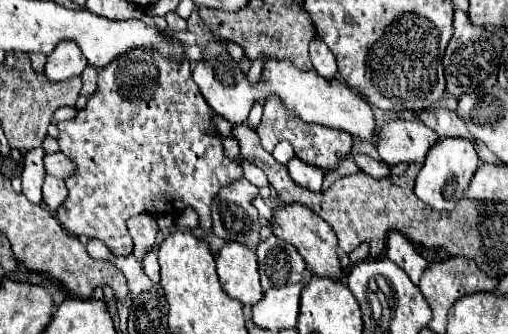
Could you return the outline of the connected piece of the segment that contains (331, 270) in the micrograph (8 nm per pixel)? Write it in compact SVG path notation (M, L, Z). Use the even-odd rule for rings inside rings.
M292 204L292 206L282 206L276 214L274 214L274 220L276 220L276 228L272 228L272 232L290 242L298 252L300 256L304 258L304 262L308 264L308 274L310 276L320 276L320 278L334 278L334 280L342 280L344 278L344 272L342 272L342 266L340 266L340 258L338 258L338 252L336 252L336 246L338 246L338 238L334 234L334 230L322 222L322 218L316 218L316 214L312 214L306 206L300 206L300 204Z

